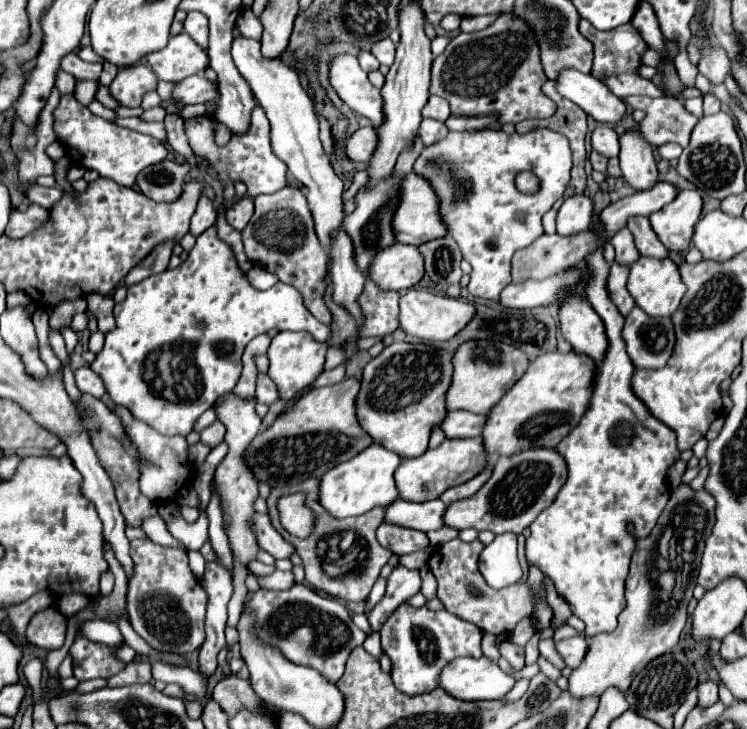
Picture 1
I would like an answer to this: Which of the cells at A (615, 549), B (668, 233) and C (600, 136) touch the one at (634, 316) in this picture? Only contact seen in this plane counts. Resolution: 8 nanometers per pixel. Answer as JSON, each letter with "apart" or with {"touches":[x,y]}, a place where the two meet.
{"A":{"touches":[625,345]},"B":"apart","C":"apart"}

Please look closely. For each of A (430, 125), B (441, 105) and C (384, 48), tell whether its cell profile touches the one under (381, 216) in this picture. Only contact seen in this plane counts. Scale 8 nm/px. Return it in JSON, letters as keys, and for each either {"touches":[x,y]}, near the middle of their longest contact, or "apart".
{"A":{"touches":[419,125]},"B":{"touches":[423,106]},"C":{"touches":[394,56]}}

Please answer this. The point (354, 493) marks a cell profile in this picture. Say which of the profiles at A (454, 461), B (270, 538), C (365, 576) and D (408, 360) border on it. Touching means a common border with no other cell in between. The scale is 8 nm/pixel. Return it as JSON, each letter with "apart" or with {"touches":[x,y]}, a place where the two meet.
{"A":{"touches":[394,478]},"B":"apart","C":{"touches":[336,516]},"D":{"touches":[388,449]}}

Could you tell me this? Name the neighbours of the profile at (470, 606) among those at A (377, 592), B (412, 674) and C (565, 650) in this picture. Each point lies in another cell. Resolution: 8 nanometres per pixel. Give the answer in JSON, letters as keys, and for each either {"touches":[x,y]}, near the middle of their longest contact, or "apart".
{"A":"apart","B":{"touches":[464,620]},"C":"apart"}

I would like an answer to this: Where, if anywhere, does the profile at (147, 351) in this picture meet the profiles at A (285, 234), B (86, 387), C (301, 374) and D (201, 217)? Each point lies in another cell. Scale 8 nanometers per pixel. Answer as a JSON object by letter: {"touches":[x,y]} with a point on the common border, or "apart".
{"A":{"touches":[304,302]},"B":{"touches":[99,376]},"C":{"touches":[304,331]},"D":{"touches":[206,230]}}

